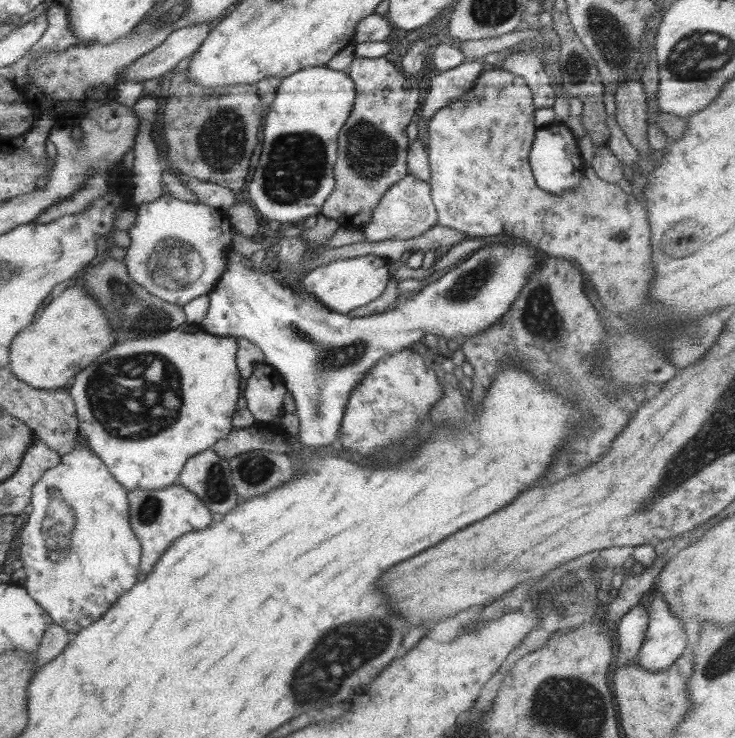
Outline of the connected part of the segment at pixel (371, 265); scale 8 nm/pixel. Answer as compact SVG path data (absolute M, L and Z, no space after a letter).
M374 255L335 260L306 273L302 278L302 290L313 294L332 312L348 314L350 310L356 310L376 300L384 292L391 280L389 263L389 260Z

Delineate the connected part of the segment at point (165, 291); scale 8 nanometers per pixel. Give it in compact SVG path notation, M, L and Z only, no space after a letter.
M160 195L158 199L144 202L136 210L136 222L128 230L132 240L126 250L123 263L128 276L142 288L146 288L152 296L160 300L183 307L190 300L208 294L218 283L228 265L228 251L232 246L232 224L221 210L206 204L187 202L173 195Z

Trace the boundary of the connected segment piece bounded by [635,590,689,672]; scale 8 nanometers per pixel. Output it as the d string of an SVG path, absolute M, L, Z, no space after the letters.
M657 590L651 593L647 603L648 628L635 662L648 671L665 671L688 651L687 629L684 621L672 613L669 603Z

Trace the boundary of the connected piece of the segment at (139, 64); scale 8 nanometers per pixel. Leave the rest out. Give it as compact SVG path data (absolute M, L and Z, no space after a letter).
M192 24L192 26L186 26L182 29L176 29L172 31L164 42L154 47L154 49L148 51L148 53L140 56L136 61L130 63L128 67L124 67L124 71L120 73L120 80L114 80L110 84L113 86L118 82L128 82L134 80L134 82L143 82L146 80L152 80L152 78L158 78L158 76L164 76L166 72L171 72L176 65L184 60L187 56L193 55L206 40L208 33L210 32L210 24Z

